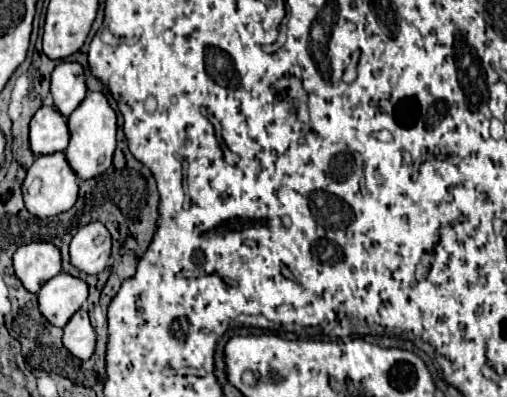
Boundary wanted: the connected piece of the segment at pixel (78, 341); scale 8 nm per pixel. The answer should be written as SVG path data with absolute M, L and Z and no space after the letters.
M78 310L62 330L64 330L62 334L64 348L78 360L88 360L94 352L94 342L96 342L94 330L88 320L88 312Z

